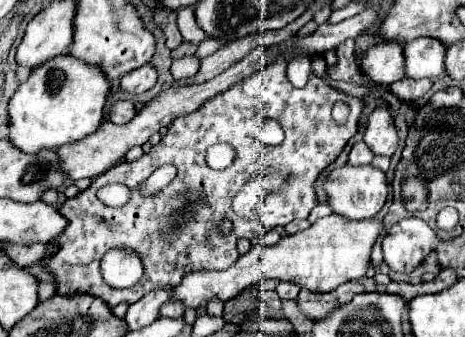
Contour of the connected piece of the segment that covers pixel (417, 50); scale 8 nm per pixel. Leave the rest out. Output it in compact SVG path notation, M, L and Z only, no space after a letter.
M418 38L404 44L406 78L434 78L444 72L446 46L440 40Z

